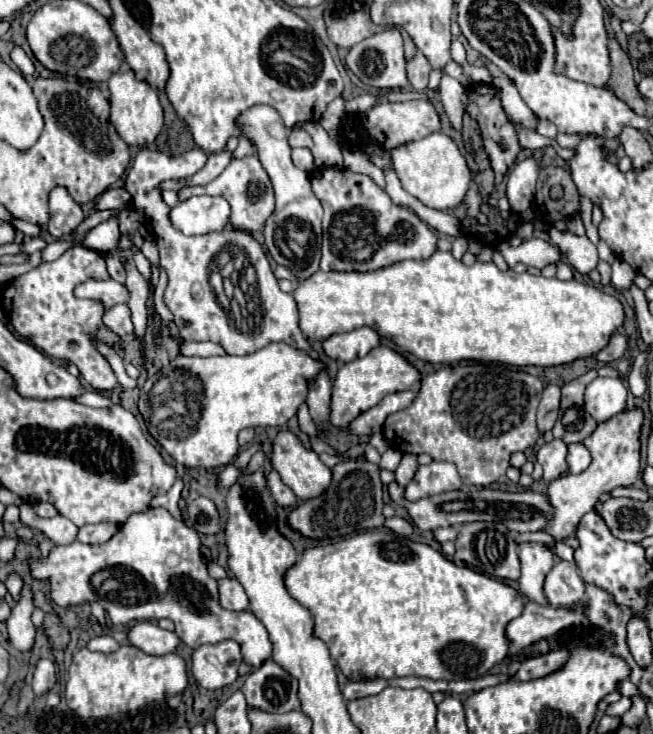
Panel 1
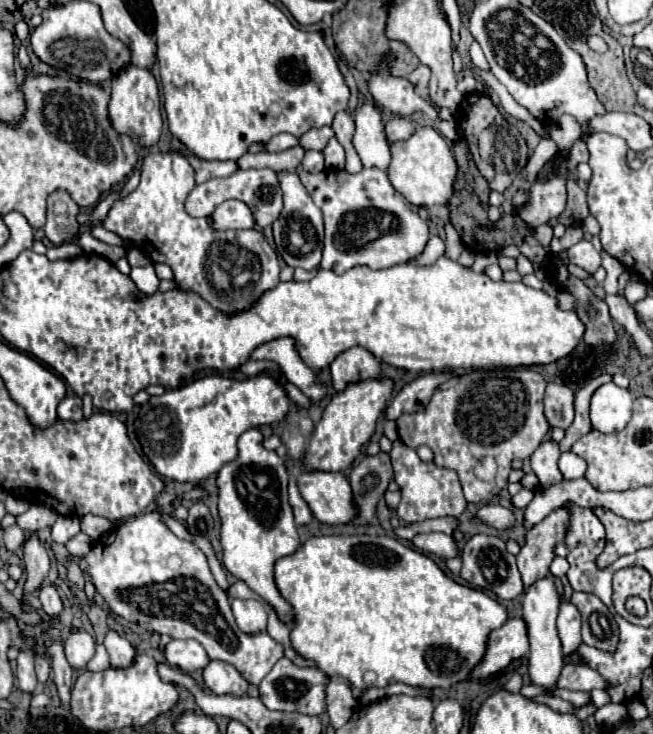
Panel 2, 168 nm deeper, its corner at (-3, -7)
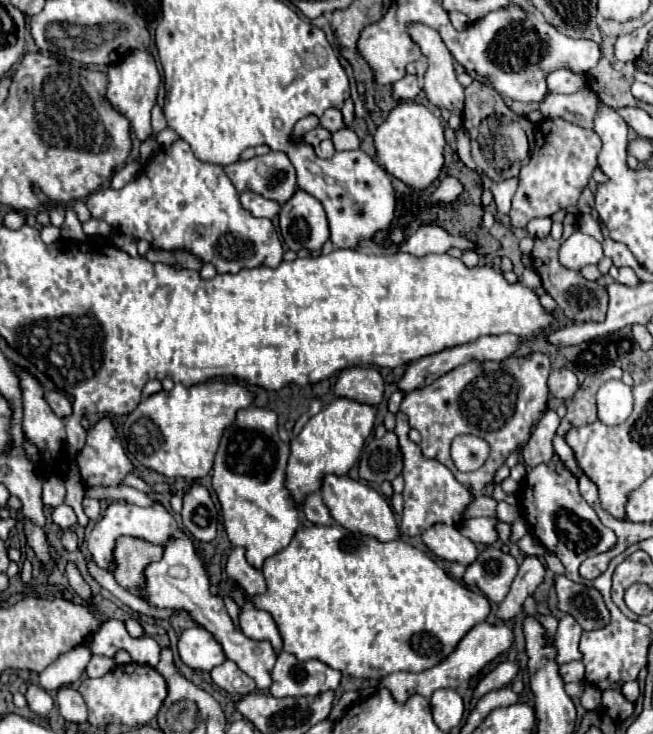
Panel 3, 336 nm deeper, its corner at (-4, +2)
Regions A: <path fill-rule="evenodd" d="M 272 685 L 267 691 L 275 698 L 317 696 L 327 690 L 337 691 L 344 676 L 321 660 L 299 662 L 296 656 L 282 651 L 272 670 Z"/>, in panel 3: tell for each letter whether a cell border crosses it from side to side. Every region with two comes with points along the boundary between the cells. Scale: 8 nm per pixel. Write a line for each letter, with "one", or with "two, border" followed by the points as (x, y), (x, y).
A: one

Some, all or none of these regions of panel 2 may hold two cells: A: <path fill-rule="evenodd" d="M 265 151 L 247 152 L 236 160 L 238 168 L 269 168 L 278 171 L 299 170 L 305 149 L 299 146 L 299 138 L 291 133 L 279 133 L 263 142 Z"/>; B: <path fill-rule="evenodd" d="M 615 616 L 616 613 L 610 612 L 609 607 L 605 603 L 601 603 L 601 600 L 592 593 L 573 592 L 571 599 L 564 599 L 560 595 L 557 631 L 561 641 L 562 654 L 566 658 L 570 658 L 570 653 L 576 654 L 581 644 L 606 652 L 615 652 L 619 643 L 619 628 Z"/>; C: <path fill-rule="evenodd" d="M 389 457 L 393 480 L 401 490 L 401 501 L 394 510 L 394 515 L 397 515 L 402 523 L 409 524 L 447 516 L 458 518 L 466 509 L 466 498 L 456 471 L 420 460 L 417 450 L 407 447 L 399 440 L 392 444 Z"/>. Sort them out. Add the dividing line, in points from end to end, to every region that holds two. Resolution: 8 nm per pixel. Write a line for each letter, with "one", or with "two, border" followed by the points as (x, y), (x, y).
A: two, border (298, 145), (296, 144), (277, 153), (264, 151)
B: two, border (571, 599), (571, 602), (580, 613), (580, 637), (583, 643)
C: one

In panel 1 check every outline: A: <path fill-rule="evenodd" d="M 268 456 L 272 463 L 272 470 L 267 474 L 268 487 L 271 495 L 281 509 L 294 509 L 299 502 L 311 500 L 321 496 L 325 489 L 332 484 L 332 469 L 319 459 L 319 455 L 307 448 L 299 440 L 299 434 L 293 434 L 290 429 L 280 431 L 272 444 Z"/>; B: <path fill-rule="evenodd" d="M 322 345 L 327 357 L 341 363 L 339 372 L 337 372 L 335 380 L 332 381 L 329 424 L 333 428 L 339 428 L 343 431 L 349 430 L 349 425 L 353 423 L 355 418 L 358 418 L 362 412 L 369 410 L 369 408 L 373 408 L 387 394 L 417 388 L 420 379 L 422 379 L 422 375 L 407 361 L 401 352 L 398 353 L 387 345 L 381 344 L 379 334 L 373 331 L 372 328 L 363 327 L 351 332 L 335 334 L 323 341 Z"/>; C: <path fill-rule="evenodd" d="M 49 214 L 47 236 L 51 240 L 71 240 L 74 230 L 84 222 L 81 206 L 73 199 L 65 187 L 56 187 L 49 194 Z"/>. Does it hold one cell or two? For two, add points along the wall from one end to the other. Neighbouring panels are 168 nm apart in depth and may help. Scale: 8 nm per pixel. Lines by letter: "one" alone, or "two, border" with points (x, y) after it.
A: two, border (273, 469), (286, 485), (299, 501)
B: two, border (380, 345), (373, 347), (362, 356), (341, 364)
C: one

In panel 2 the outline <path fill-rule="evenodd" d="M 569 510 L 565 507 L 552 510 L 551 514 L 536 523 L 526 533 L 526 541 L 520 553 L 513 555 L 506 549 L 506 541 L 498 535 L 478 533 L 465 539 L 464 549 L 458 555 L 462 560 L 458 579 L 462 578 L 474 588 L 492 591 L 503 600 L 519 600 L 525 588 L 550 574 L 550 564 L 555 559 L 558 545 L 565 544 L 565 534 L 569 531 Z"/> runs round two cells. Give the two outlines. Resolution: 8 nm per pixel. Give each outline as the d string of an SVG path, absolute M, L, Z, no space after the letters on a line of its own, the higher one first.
M556 508L527 531L526 541L515 556L525 588L550 574L550 564L557 556L556 547L565 544L569 518L569 510Z
M478 533L465 539L464 549L458 555L462 560L458 579L462 578L474 588L492 591L503 600L519 600L525 593L524 582L518 570L517 559L506 549L506 541L498 535L483 535Z

